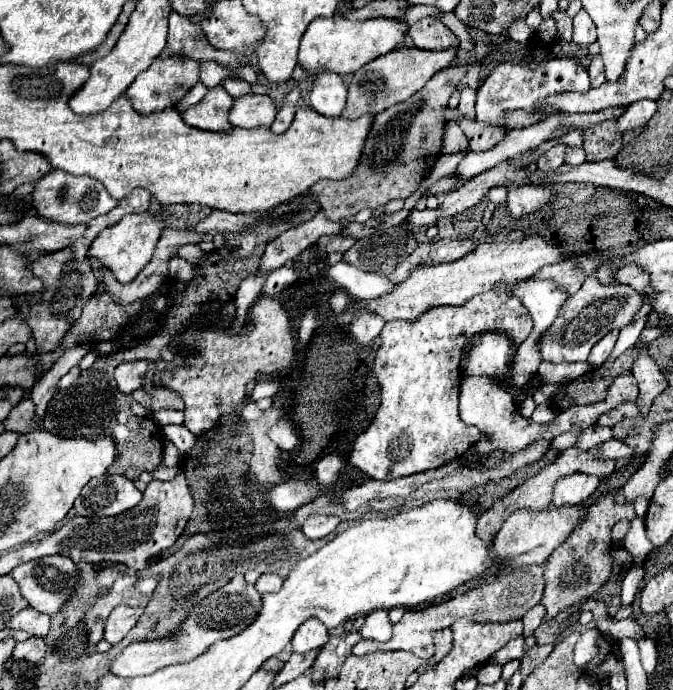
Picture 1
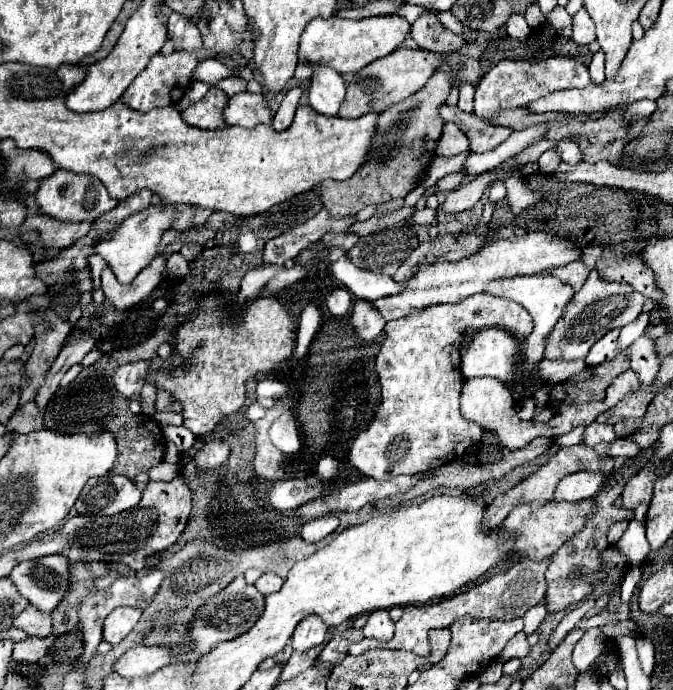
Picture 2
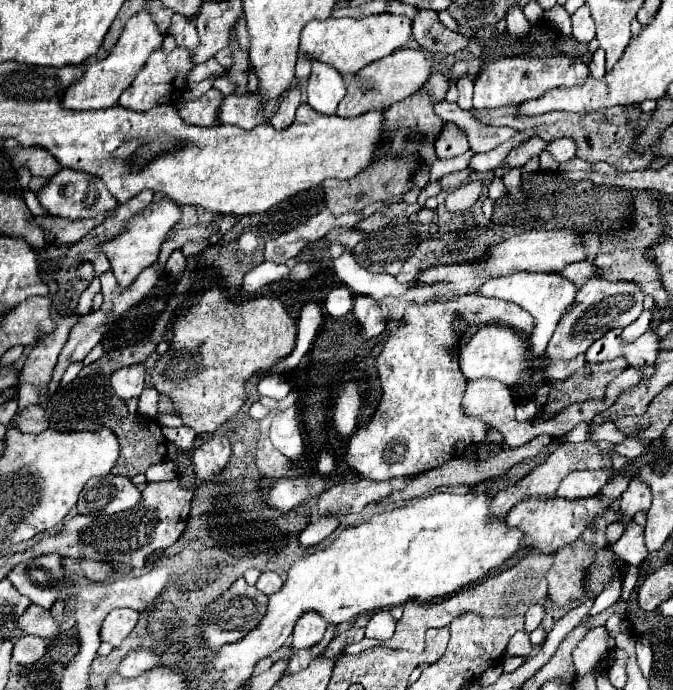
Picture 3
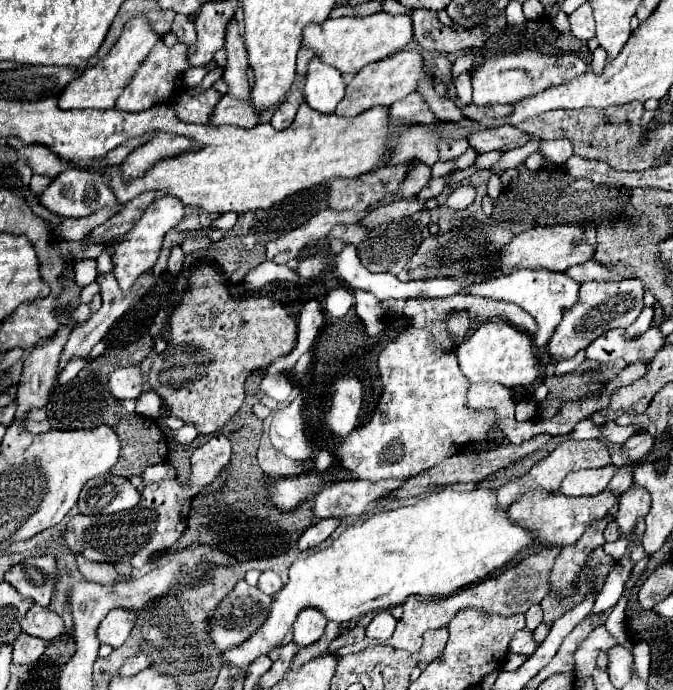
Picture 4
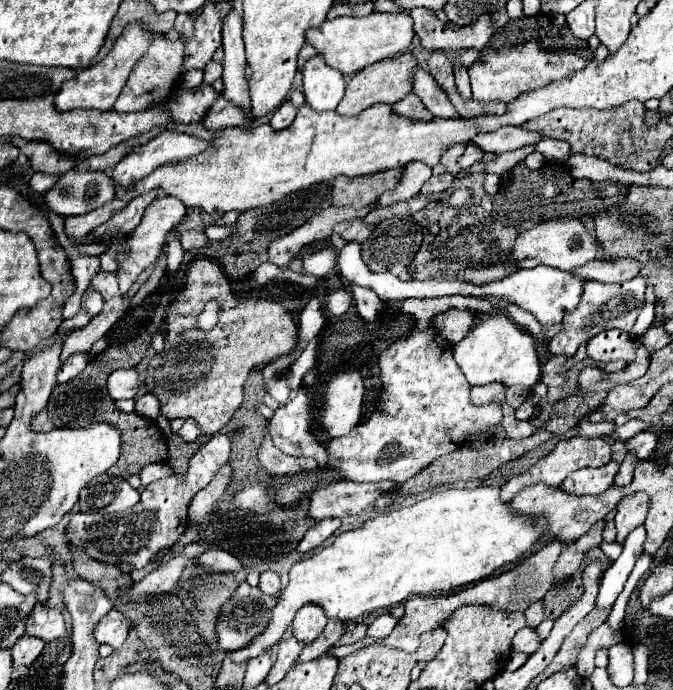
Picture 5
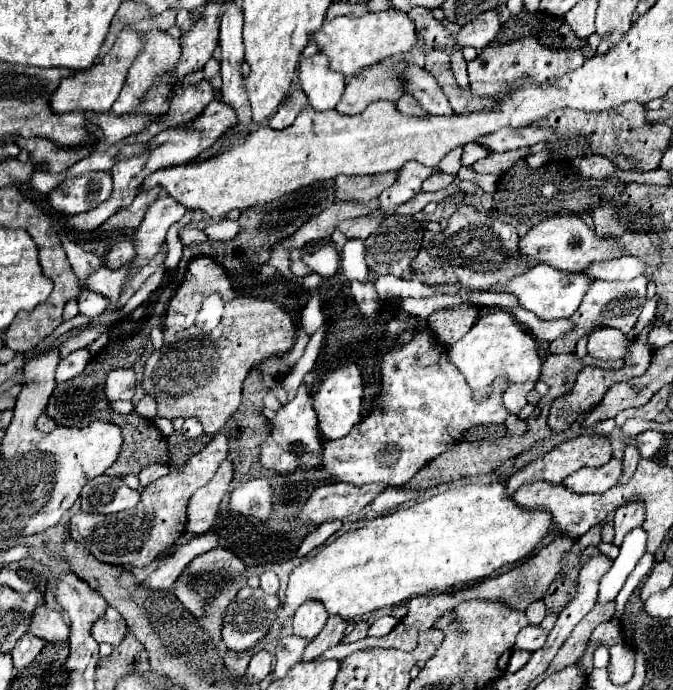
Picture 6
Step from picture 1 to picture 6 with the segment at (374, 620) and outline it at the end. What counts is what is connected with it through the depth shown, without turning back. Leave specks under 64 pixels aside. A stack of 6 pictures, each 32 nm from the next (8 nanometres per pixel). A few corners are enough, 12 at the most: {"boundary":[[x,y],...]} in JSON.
{"boundary":[[382,616],[370,626],[368,636],[386,636],[398,618]]}

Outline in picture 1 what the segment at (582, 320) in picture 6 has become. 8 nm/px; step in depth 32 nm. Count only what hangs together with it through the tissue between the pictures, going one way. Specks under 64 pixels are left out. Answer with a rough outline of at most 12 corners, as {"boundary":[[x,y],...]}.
{"boundary":[[592,272],[542,340],[542,360],[586,360],[644,296]]}

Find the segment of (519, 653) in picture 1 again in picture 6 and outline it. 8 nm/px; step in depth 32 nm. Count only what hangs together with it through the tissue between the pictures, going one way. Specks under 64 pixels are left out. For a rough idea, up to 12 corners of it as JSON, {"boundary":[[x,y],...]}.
{"boundary":[[540,624],[520,630],[516,650],[538,650],[548,632]]}

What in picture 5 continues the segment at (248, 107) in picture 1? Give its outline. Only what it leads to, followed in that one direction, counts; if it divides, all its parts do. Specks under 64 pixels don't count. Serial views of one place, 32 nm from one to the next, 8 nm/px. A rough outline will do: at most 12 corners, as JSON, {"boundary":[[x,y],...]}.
{"boundary":[[220,96],[200,124],[216,134],[228,126],[244,126],[234,104]]}

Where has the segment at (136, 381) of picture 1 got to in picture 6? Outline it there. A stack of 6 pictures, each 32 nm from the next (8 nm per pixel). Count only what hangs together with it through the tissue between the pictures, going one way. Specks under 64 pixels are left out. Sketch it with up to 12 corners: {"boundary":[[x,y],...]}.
{"boundary":[[112,370],[104,394],[108,402],[130,400],[136,378],[132,370]]}

